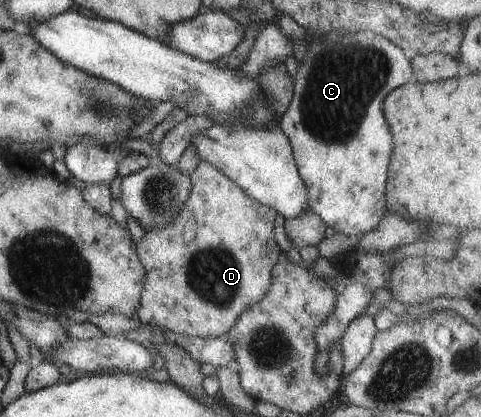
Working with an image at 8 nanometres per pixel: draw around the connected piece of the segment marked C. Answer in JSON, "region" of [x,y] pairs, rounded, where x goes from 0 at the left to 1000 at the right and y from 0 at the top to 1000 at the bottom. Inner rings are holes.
{"region":[[[692,72],[661,84],[649,101],[640,101],[632,125],[628,149],[615,156],[615,173],[607,182],[607,230],[595,264],[586,269],[578,285],[576,302],[582,317],[595,326],[605,367],[615,396],[620,422],[626,427],[636,451],[636,475],[640,475],[640,501],[649,506],[674,542],[688,542],[696,556],[715,561],[715,566],[732,568],[767,559],[798,518],[802,499],[798,499],[798,451],[802,441],[802,422],[807,417],[807,388],[815,360],[815,338],[811,312],[798,293],[798,273],[794,273],[794,240],[811,216],[844,201],[854,192],[857,170],[852,146],[840,134],[840,122],[827,115],[815,101],[807,101],[802,91],[786,86],[775,77],[744,74],[723,77],[715,72]]]}

